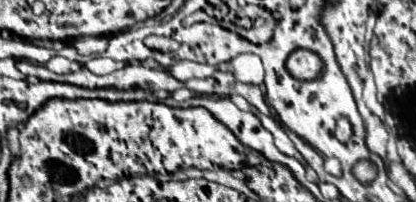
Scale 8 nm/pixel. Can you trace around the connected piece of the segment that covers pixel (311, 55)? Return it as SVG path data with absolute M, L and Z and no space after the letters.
M295 50L287 60L287 70L297 80L315 80L323 70L323 60L311 50Z

